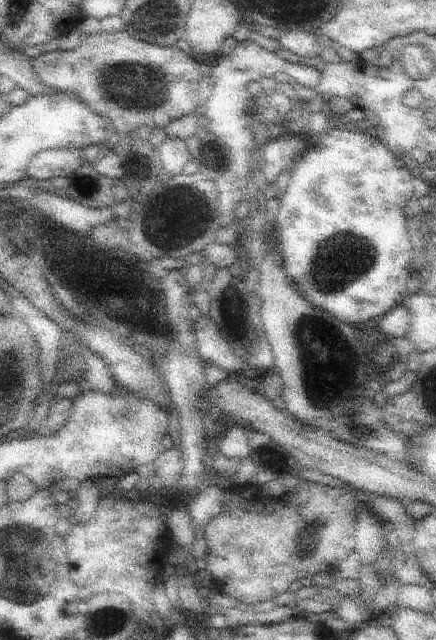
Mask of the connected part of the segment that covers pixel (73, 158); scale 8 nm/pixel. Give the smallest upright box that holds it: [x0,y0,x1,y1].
[26,147,85,181]

